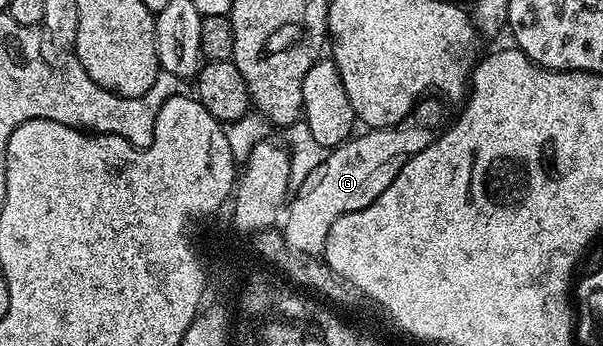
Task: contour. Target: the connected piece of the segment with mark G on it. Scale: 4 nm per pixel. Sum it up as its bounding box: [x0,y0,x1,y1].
[282,120,438,255]

